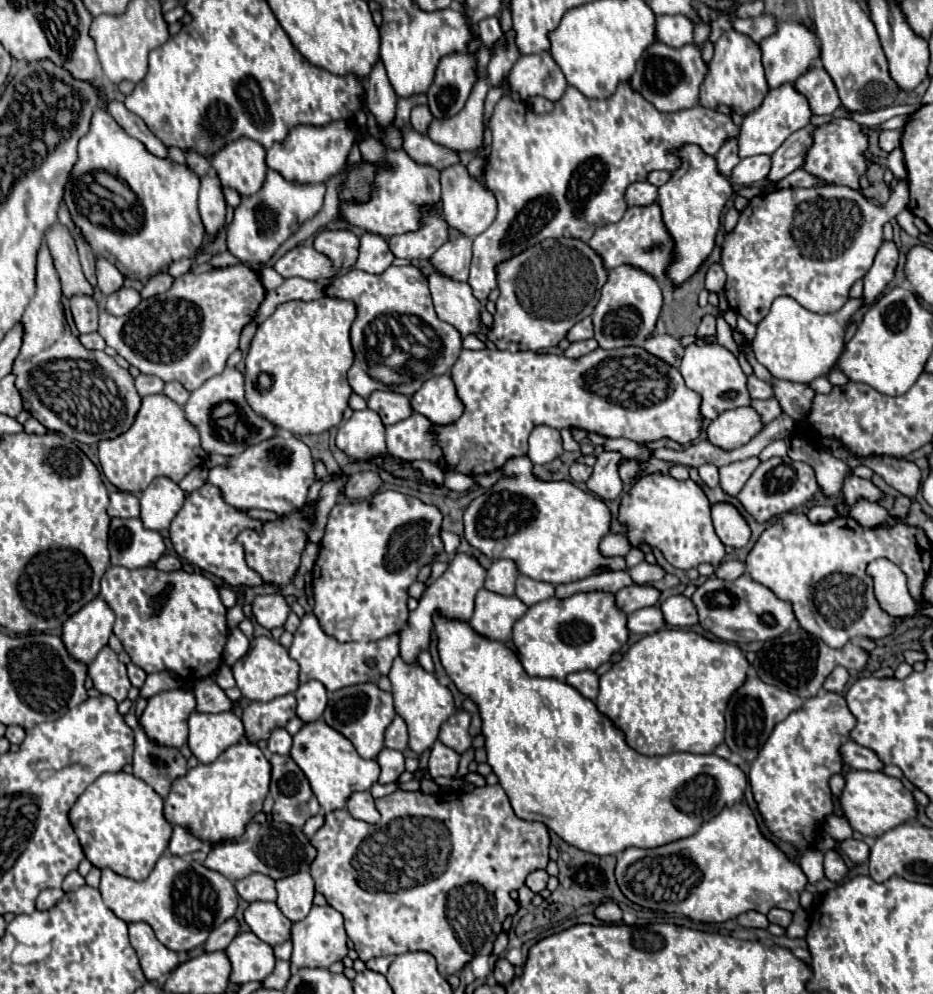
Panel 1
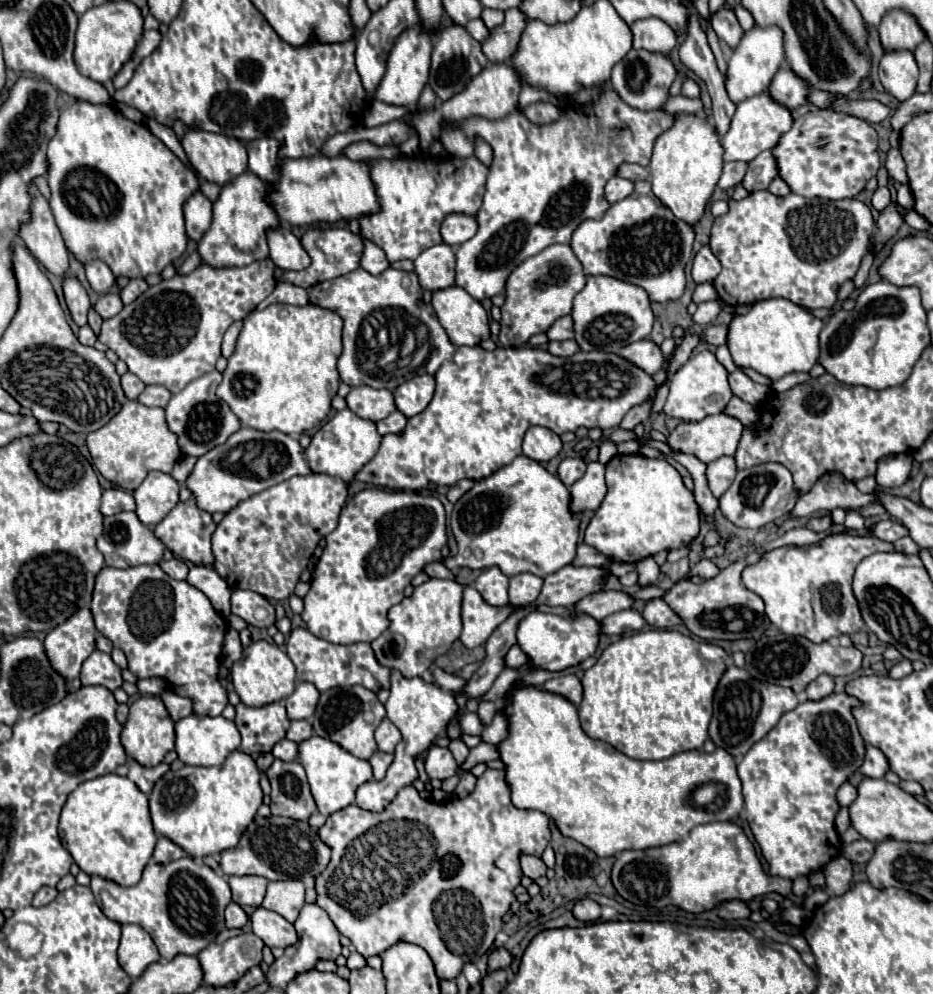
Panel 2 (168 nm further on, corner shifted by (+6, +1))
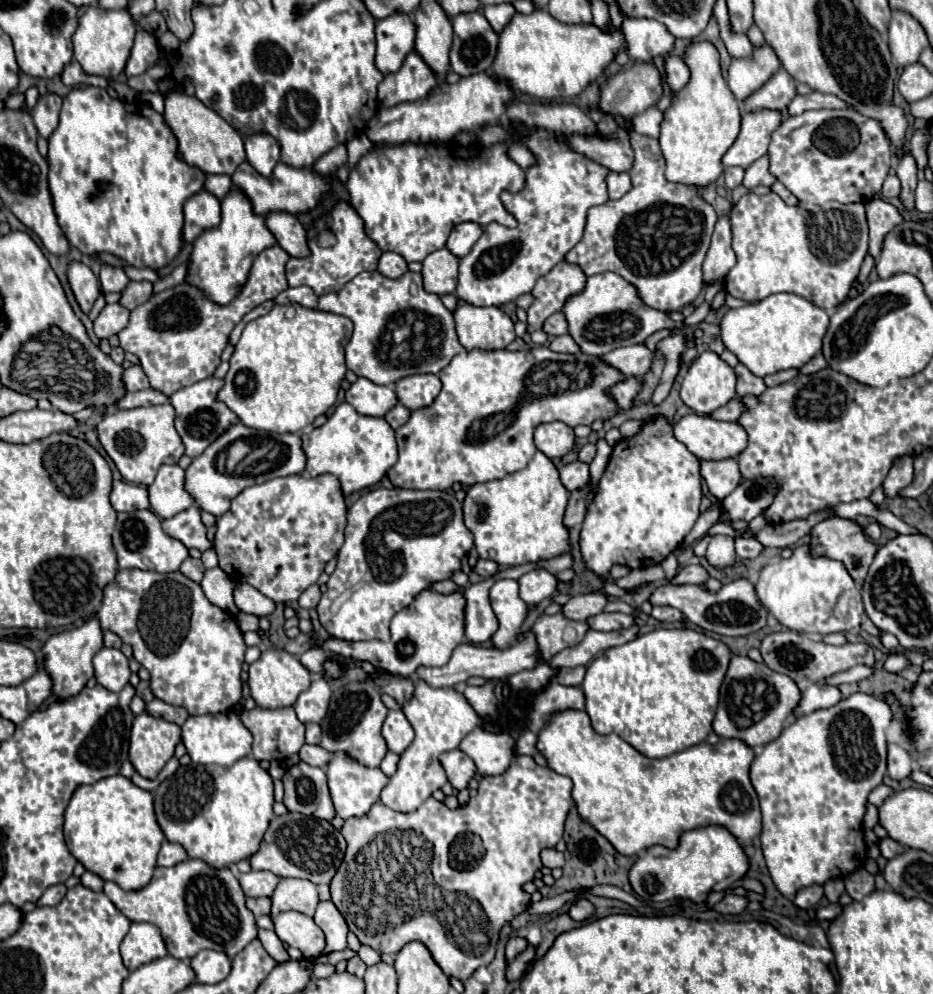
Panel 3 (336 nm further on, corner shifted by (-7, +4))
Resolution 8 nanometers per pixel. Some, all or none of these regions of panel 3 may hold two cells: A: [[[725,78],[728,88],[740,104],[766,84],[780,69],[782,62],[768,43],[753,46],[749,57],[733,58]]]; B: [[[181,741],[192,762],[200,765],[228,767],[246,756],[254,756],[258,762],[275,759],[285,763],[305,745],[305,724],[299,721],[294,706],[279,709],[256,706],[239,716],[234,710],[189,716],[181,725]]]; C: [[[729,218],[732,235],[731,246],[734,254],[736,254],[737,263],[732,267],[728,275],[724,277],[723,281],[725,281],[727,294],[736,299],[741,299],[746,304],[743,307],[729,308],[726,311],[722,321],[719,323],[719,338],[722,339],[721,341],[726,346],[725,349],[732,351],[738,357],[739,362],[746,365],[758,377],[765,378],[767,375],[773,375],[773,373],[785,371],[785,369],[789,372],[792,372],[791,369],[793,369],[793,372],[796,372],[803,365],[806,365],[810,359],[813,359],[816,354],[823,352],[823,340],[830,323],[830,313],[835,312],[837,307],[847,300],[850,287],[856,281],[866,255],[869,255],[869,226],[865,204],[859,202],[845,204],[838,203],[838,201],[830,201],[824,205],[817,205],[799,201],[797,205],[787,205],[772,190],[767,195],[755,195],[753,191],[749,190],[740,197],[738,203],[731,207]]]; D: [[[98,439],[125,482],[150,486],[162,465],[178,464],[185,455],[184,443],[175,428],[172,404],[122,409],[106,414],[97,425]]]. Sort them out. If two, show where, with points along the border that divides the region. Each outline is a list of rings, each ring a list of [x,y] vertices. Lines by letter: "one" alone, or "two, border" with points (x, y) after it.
A: one
B: two, border (239, 716), (241, 722), (252, 736), (251, 755)
C: two, border (746, 303), (775, 292), (793, 292), (821, 306), (829, 313)
D: one

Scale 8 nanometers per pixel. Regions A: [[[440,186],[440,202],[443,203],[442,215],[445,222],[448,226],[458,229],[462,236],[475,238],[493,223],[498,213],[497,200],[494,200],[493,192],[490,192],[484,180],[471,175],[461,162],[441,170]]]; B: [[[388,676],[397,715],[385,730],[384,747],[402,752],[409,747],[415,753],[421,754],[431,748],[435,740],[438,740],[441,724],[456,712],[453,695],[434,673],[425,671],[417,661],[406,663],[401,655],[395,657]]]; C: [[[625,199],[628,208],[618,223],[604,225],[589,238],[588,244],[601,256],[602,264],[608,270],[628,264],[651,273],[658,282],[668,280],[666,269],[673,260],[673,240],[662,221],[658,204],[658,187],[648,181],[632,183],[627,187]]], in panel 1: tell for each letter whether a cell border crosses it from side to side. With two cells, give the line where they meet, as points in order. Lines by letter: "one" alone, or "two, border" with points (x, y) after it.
A: one
B: two, border (397, 715), (406, 725), (408, 746)
C: two, border (657, 202), (655, 201), (645, 206), (628, 206)

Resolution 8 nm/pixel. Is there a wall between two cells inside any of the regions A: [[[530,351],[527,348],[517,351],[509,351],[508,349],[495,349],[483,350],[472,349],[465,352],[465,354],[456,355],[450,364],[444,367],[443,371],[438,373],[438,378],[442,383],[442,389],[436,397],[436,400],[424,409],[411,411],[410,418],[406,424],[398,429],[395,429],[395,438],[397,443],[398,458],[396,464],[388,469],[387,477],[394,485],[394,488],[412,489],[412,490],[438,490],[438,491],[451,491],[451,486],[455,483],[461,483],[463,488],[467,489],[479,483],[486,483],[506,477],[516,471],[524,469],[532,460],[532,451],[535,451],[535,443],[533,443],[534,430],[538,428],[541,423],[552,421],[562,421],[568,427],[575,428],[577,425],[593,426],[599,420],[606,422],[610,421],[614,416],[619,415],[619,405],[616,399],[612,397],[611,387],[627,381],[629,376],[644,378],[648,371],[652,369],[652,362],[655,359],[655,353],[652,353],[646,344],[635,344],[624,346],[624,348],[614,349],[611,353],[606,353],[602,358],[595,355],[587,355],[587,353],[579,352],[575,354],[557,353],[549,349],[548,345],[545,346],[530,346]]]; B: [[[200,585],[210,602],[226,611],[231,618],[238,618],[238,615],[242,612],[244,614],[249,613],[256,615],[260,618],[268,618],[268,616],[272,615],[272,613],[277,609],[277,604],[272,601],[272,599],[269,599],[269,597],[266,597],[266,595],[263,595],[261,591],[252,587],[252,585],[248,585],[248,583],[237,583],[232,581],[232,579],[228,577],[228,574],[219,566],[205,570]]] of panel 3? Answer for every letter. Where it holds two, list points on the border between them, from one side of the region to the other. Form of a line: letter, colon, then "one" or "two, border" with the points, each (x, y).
A: two, border (600, 358), (614, 365), (628, 376)
B: two, border (236, 582), (233, 588), (233, 601), (241, 612)

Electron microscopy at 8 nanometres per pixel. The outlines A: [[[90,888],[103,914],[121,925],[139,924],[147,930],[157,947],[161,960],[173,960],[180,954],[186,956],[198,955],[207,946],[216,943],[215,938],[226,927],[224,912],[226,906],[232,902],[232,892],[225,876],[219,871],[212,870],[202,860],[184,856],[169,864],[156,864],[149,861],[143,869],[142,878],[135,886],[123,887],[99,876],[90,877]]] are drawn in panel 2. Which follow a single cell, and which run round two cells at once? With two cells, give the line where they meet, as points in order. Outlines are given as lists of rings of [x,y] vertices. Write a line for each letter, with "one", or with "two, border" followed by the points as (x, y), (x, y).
A: one

